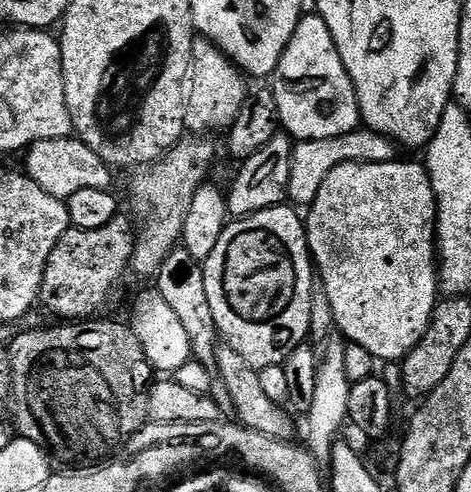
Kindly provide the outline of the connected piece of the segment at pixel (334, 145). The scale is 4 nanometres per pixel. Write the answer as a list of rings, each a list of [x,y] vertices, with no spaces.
[[[356,129],[341,137],[324,139],[304,139],[294,144],[291,152],[291,169],[289,171],[289,189],[287,194],[296,208],[310,208],[317,197],[317,189],[337,169],[337,165],[346,163],[394,163],[396,162],[397,144],[395,140],[370,129]]]

